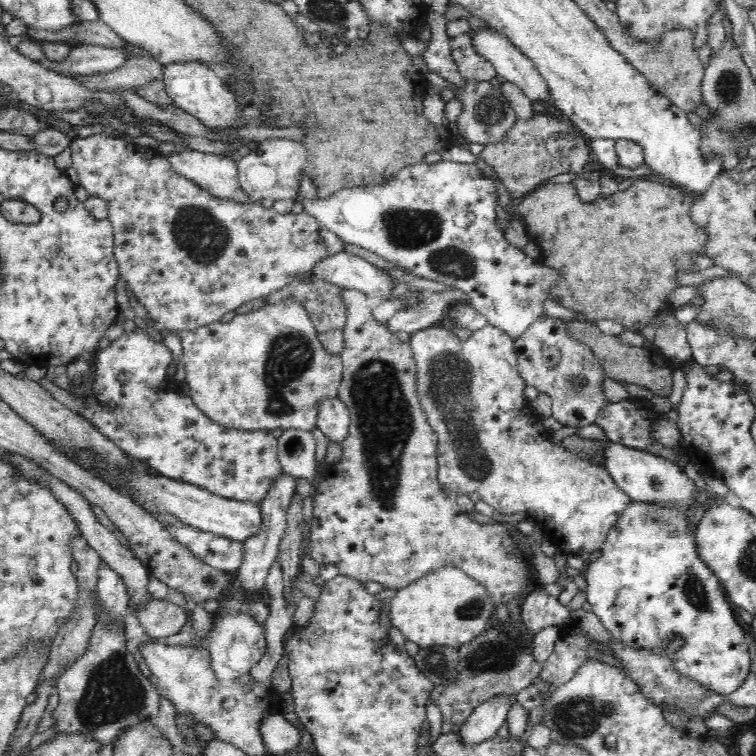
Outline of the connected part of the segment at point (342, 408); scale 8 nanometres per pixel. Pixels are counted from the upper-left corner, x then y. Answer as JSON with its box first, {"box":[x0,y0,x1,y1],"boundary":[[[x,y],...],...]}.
{"box":[317,397,351,444],"boundary":[[[336,397],[321,402],[319,406],[317,427],[328,440],[342,444],[349,433],[351,417],[348,407]]]}

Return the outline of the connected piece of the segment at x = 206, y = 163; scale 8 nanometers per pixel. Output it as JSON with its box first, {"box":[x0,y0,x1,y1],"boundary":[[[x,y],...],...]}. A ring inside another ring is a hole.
{"box":[165,149,256,204],"boundary":[[[187,149],[167,154],[165,157],[176,172],[193,180],[212,196],[242,204],[256,202],[241,187],[237,162],[230,156],[204,154]]]}

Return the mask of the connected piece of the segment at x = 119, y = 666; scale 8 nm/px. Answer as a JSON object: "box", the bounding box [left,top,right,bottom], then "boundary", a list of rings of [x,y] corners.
{"box":[54,562,160,747],"boundary":[[[106,562],[98,566],[96,583],[98,605],[96,624],[86,644],[86,650],[57,680],[58,708],[54,710],[54,732],[58,736],[84,736],[107,747],[120,740],[122,732],[137,727],[146,720],[154,721],[160,712],[160,696],[128,651],[124,624],[128,615],[128,588],[117,572]]]}

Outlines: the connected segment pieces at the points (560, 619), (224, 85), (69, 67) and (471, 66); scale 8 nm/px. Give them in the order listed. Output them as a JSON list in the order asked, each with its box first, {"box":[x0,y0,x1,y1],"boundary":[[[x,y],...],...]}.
[{"box":[521,588,573,637],"boundary":[[[543,588],[530,589],[523,597],[521,622],[526,634],[531,637],[546,626],[564,627],[573,621],[566,605],[558,601]]]},{"box":[163,61,246,128],"boundary":[[[192,61],[190,63],[167,64],[163,68],[163,81],[168,96],[173,100],[173,104],[181,108],[186,113],[198,117],[200,123],[209,128],[240,128],[246,126],[242,122],[241,108],[236,93],[232,92],[228,83],[216,71],[206,67],[206,65]]]},{"box":[38,45,128,76],"boundary":[[[100,45],[72,46],[70,54],[60,60],[38,60],[40,65],[62,76],[90,76],[101,72],[116,70],[124,64],[128,53],[118,47],[103,47]]]},{"box":[451,34,496,80],"boundary":[[[460,34],[451,38],[451,55],[457,70],[468,80],[490,80],[496,76],[494,65],[475,51],[472,34]]]}]

